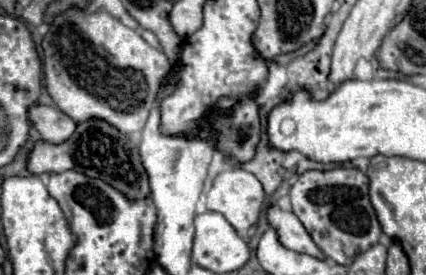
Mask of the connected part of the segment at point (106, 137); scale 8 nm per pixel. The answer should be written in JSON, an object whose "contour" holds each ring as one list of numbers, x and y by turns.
{"contour":[[90,118,84,122,78,122,76,132,62,144,52,144,46,140,34,142,26,168,34,176,42,174,60,174,66,170,76,170,80,174,86,174,88,178,98,178,116,188,120,194,124,194,130,202,136,200,146,200,150,198,150,184,148,184,148,174,144,170,142,158,138,148,132,144,132,140,122,134,118,128,108,124,106,120,100,118]]}

